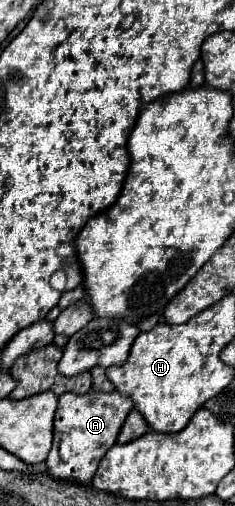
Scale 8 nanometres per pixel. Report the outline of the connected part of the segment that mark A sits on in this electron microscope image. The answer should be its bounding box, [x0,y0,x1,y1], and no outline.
[49,392,133,482]

